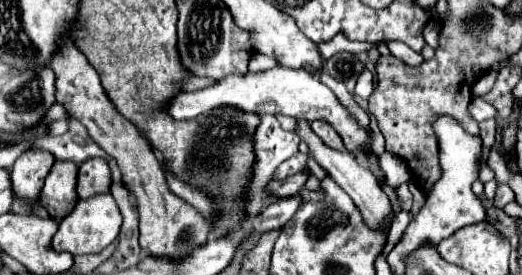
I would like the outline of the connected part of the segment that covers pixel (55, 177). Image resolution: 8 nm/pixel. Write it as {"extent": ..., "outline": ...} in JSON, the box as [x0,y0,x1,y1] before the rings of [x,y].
{"extent":[40,161,78,219],"outline":[[[56,161],[46,177],[40,193],[40,205],[50,213],[52,219],[62,219],[72,211],[72,201],[76,205],[76,173],[78,167],[70,161]]]}

